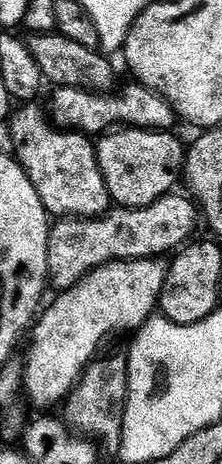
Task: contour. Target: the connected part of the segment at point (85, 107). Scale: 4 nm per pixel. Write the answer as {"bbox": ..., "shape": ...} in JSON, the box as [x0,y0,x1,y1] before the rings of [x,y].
{"bbox":[53,84,175,136],"shape":[[[132,84],[125,92],[115,98],[114,93],[93,94],[90,90],[80,90],[70,86],[56,87],[53,94],[54,127],[65,132],[76,132],[86,136],[104,136],[118,128],[136,128],[139,130],[159,130],[169,132],[174,129],[175,115],[167,99],[140,84]]]}

